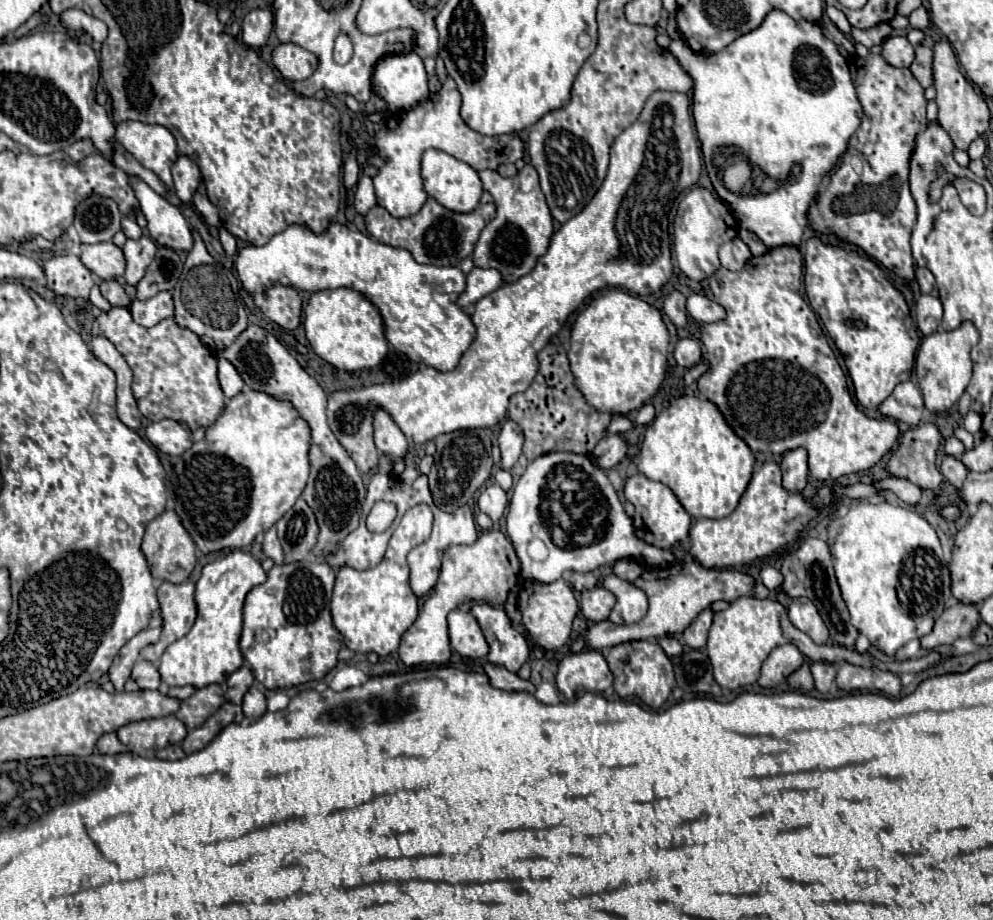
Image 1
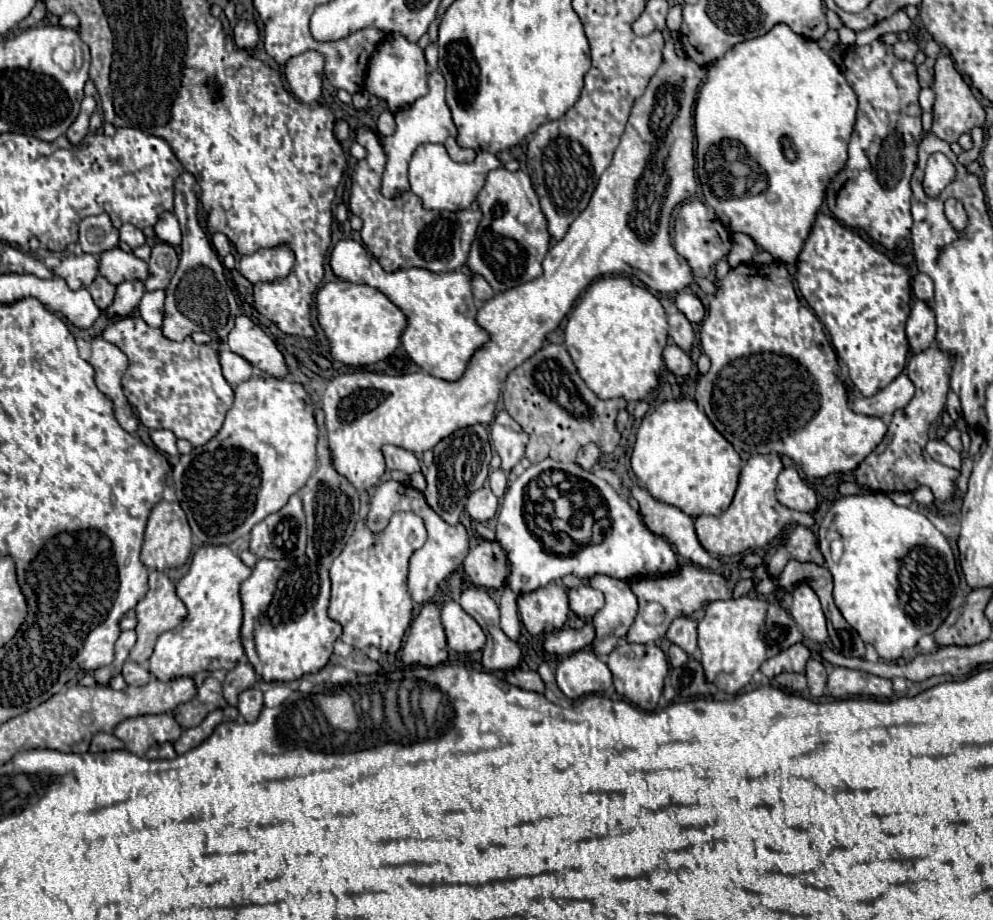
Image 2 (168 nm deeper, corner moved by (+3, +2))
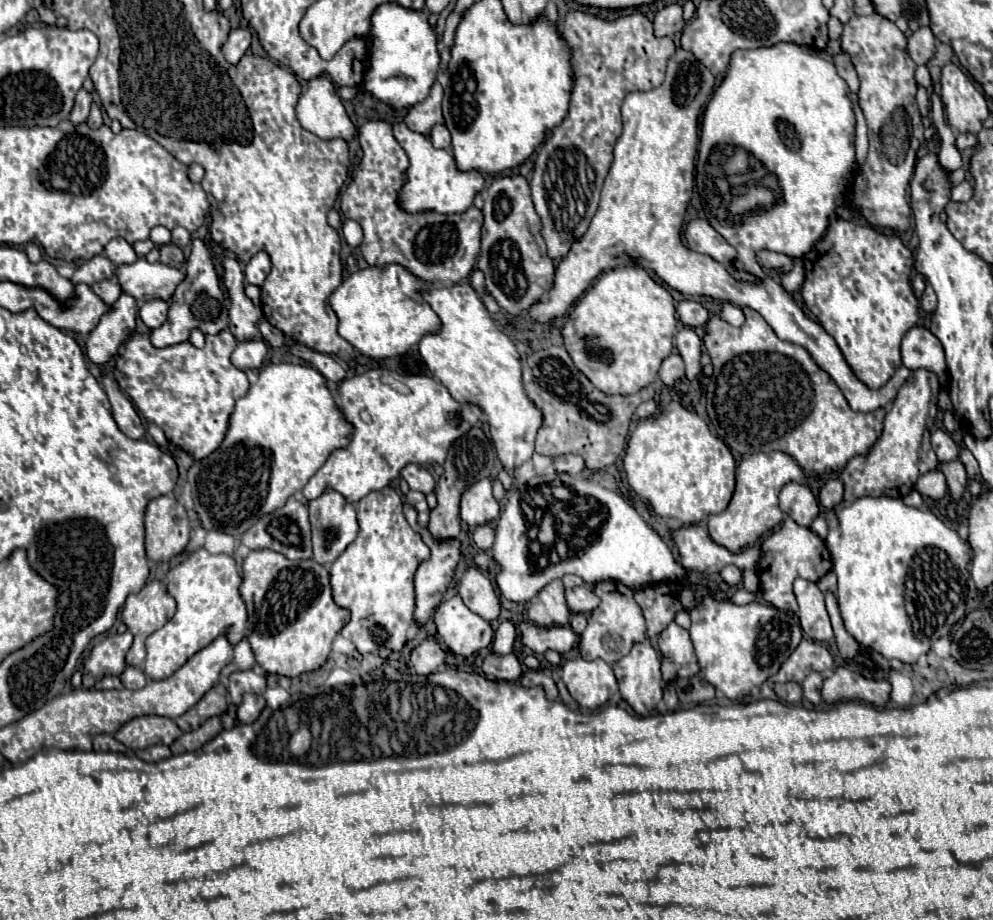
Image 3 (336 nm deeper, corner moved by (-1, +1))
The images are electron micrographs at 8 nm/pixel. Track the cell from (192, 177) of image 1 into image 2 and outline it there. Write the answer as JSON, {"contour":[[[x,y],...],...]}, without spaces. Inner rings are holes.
{"contour":[[[188,171],[182,173],[176,181],[174,215],[178,217],[180,229],[182,229],[182,253],[180,253],[180,265],[166,289],[168,293],[166,293],[162,333],[164,337],[172,341],[184,341],[186,335],[200,331],[200,325],[202,325],[202,331],[206,335],[226,341],[230,329],[234,327],[234,319],[240,315],[240,311],[232,295],[232,289],[228,287],[224,265],[218,259],[206,231],[198,223],[198,199],[192,189],[194,185],[196,185],[196,179]]]}

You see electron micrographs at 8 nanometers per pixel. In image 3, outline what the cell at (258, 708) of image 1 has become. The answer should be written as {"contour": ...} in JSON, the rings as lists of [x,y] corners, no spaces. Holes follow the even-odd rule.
{"contour":[[[244,694],[244,700],[238,706],[238,720],[242,724],[252,724],[260,716],[264,706],[266,706],[264,696],[260,696],[260,694]]]}

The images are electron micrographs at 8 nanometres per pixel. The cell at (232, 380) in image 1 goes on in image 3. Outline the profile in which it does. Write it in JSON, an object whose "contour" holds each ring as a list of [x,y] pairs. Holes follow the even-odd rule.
{"contour":[[[240,342],[236,350],[232,352],[232,364],[240,370],[252,370],[260,368],[266,356],[266,344],[260,342]]]}

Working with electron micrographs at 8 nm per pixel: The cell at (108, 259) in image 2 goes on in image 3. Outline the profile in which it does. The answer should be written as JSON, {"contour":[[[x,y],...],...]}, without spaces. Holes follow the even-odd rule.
{"contour":[[[140,258],[134,264],[116,266],[116,280],[124,292],[138,300],[158,298],[168,302],[176,286],[184,280],[184,272],[162,262],[150,264],[146,258]]]}

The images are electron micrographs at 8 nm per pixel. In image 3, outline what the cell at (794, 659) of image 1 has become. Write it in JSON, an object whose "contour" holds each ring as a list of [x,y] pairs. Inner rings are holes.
{"contour":[[[802,640],[800,646],[788,656],[788,660],[780,666],[778,674],[774,674],[770,678],[770,682],[804,682],[804,678],[812,672],[830,672],[834,666],[834,660],[830,656],[830,652],[822,646],[816,644],[812,640]]]}

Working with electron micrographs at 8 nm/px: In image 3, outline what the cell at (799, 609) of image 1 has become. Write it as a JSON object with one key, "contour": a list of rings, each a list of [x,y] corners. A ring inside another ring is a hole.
{"contour":[[[798,578],[794,582],[794,594],[798,598],[798,618],[804,634],[808,634],[816,642],[828,642],[834,634],[820,588],[814,582]]]}

